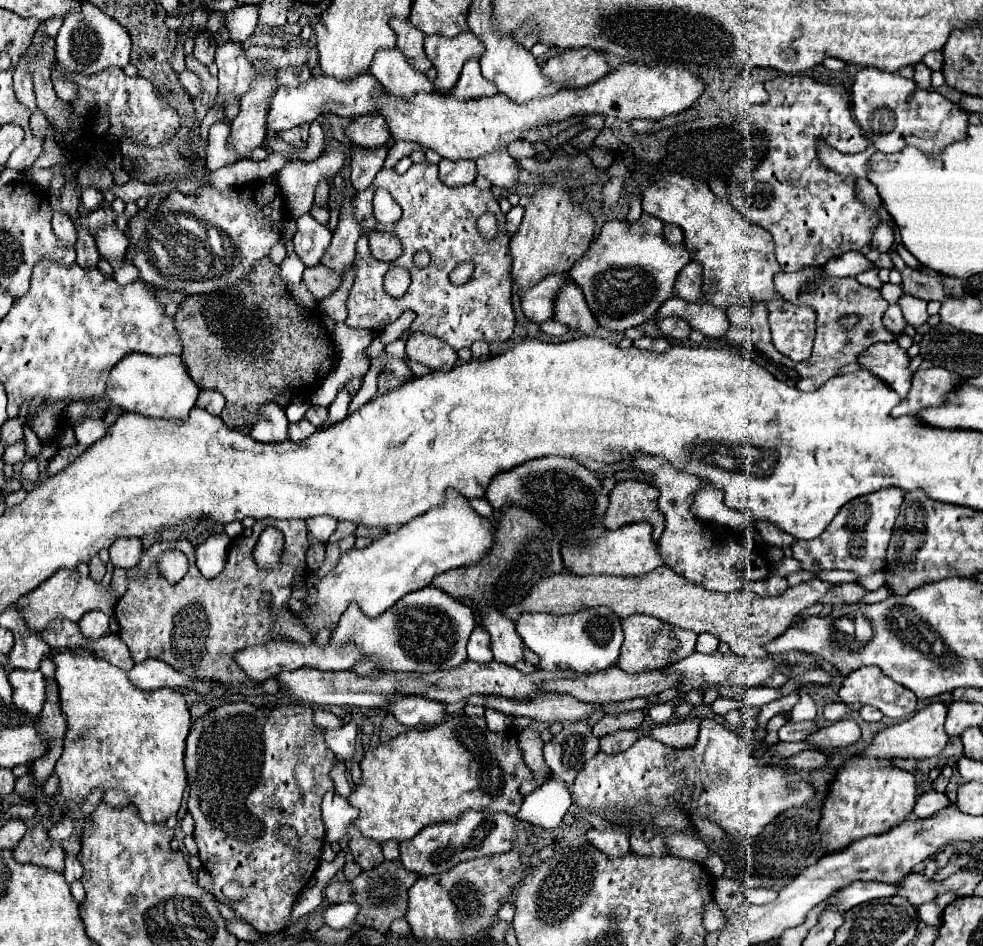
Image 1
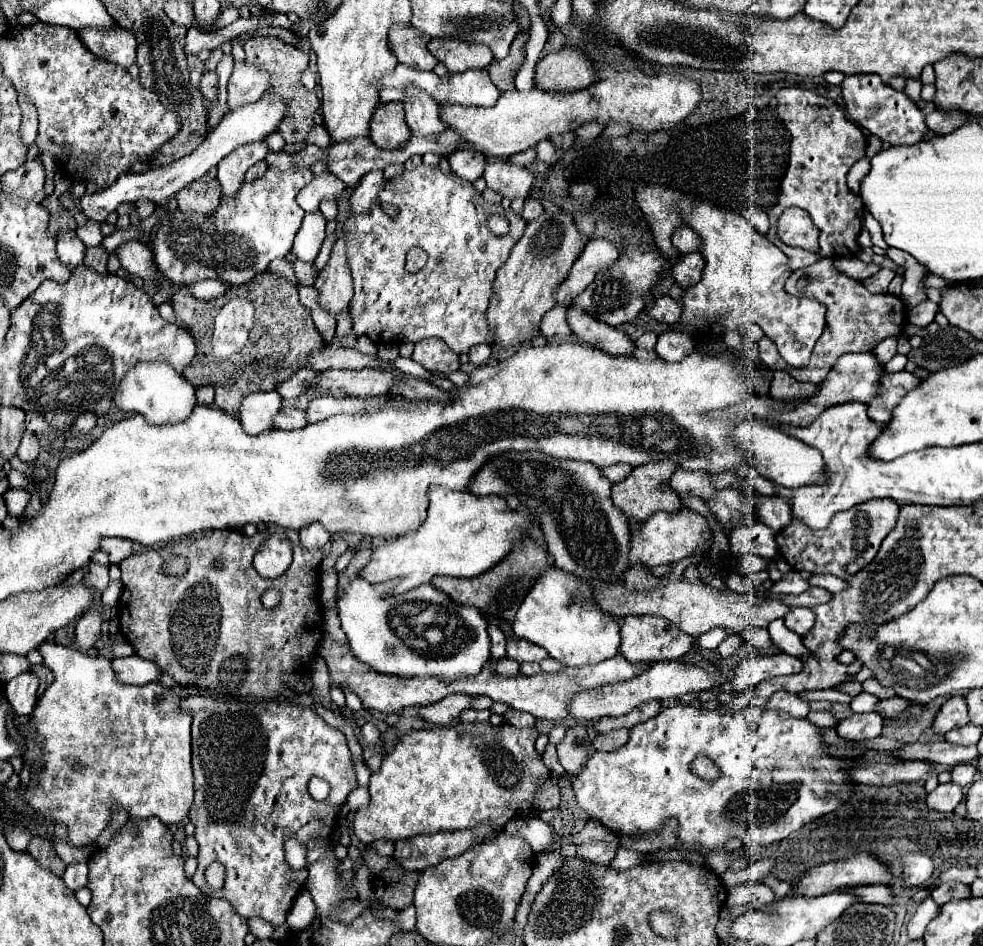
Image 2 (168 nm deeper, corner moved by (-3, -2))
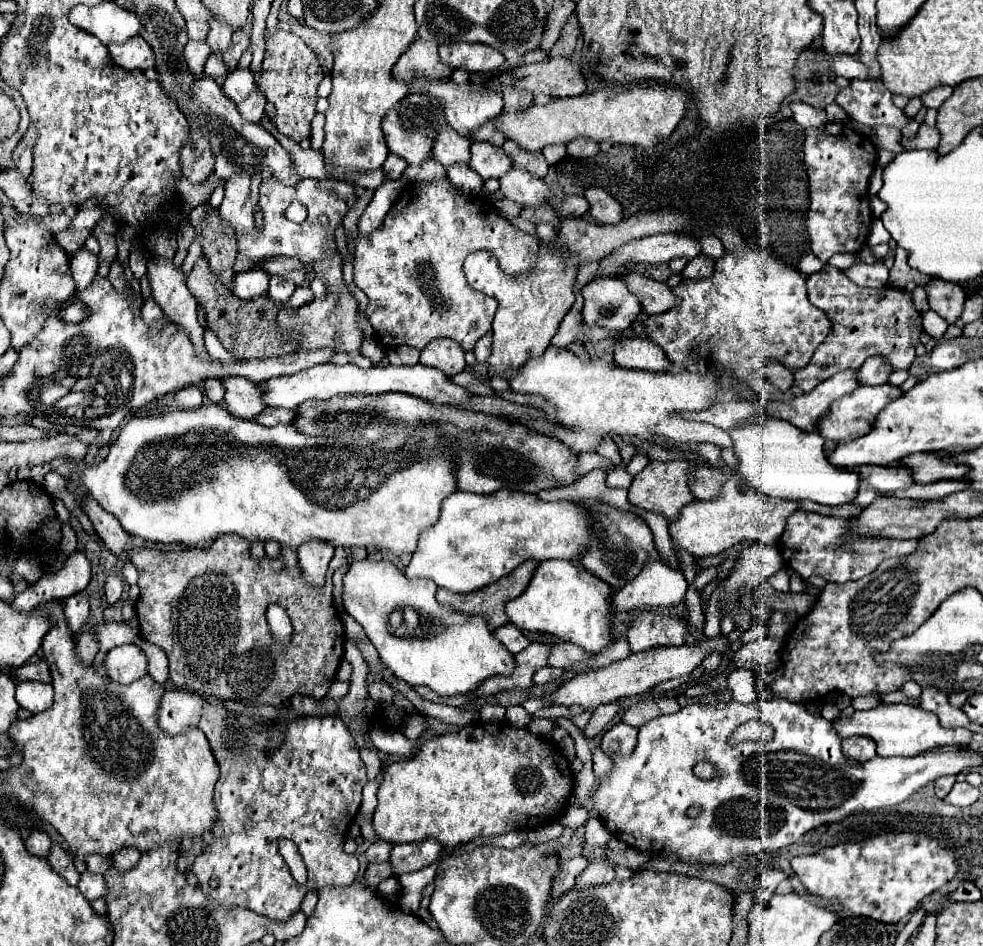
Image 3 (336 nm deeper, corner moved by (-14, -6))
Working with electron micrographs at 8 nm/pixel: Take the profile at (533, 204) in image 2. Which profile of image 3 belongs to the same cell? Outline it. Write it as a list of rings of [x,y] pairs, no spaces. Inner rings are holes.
[[[567,196],[561,204],[555,206],[561,216],[583,216],[589,210],[589,202],[583,196]]]

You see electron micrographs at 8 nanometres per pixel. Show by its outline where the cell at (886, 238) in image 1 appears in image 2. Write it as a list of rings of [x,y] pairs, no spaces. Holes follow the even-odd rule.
[[[886,250],[886,256],[892,258],[900,268],[904,268],[904,284],[902,284],[902,298],[908,306],[916,306],[920,302],[924,302],[926,296],[926,288],[924,288],[924,278],[928,274],[928,270],[916,262],[910,254],[902,252],[902,250]]]

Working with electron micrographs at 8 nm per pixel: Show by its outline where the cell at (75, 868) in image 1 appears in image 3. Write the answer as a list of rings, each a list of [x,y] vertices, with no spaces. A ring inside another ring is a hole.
[[[85,870],[81,874],[81,880],[79,880],[77,888],[87,900],[95,900],[95,898],[103,898],[105,896],[105,880],[103,880],[103,876],[101,874],[93,874],[89,870]]]

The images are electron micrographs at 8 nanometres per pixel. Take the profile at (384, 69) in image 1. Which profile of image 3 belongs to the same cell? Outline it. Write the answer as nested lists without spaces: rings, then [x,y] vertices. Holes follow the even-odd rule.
[[[441,124],[441,128],[437,130],[435,144],[433,144],[433,158],[441,162],[443,166],[451,166],[457,162],[467,164],[471,158],[469,146],[471,146],[469,138],[463,138],[461,134],[455,134],[451,126]]]

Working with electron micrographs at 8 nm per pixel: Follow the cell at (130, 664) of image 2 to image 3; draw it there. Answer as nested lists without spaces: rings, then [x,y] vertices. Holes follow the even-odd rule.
[[[123,644],[107,652],[105,668],[111,680],[131,684],[147,674],[147,658],[137,646]]]

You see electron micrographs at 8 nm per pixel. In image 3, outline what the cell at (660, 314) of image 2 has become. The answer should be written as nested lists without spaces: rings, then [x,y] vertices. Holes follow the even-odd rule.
[[[637,272],[625,274],[623,280],[627,282],[629,290],[641,298],[643,312],[647,314],[663,314],[679,304],[679,298],[673,294],[673,290],[667,284],[655,282]]]

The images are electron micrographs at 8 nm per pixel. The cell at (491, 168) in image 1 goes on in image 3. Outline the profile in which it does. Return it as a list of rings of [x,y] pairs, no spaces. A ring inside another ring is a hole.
[[[513,166],[505,176],[499,178],[499,182],[505,198],[521,204],[523,208],[539,206],[545,202],[545,198],[549,198],[547,184],[541,178],[527,172],[525,168]]]

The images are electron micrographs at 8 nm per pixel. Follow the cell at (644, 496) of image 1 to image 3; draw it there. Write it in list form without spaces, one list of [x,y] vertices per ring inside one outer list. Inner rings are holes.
[[[651,460],[639,474],[633,476],[633,484],[629,488],[629,502],[637,508],[663,514],[667,522],[675,522],[681,508],[695,500],[691,490],[691,462],[689,460],[671,460],[671,462],[657,462]]]

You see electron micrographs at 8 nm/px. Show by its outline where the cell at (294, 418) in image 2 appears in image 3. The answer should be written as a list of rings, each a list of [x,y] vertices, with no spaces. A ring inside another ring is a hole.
[[[267,408],[263,410],[255,422],[263,424],[263,426],[275,426],[275,424],[295,424],[295,410],[287,410],[287,408]]]

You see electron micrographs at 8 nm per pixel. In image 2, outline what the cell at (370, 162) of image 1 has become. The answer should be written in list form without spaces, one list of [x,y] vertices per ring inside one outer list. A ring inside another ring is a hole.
[[[380,170],[368,172],[366,176],[362,176],[360,184],[356,186],[354,194],[350,196],[350,208],[352,208],[352,212],[354,214],[368,212],[370,206],[378,200],[382,184],[384,184],[384,176],[382,176]]]

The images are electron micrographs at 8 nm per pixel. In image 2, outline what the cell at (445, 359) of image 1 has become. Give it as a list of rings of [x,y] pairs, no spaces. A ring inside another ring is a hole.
[[[426,338],[426,340],[420,340],[416,346],[414,346],[414,354],[412,354],[412,360],[422,364],[426,370],[430,372],[444,372],[444,374],[450,374],[450,372],[456,372],[460,368],[460,362],[458,362],[458,356],[456,352],[452,352],[442,340],[438,338]]]

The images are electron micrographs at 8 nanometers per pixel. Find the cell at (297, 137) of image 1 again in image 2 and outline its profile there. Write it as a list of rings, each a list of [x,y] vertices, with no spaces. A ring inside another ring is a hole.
[[[258,36],[258,38],[248,38],[244,42],[244,50],[246,50],[246,62],[268,72],[270,74],[270,88],[266,92],[276,94],[286,98],[286,114],[278,126],[278,132],[282,134],[282,138],[292,144],[292,142],[304,142],[308,136],[312,122],[312,114],[320,108],[320,102],[316,98],[316,92],[310,92],[308,88],[302,86],[300,76],[302,72],[308,68],[308,54],[304,54],[300,48],[290,46],[278,38],[270,38],[270,36]]]

